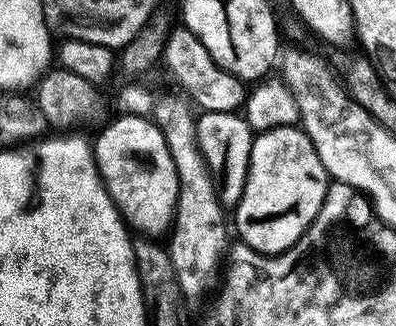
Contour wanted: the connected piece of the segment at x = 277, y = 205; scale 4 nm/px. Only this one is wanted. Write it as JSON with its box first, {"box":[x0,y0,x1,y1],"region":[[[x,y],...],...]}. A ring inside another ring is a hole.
{"box":[232,126,328,255],"region":[[[301,126],[276,127],[255,134],[244,191],[237,207],[232,211],[233,230],[234,227],[238,230],[238,235],[242,238],[239,240],[253,251],[259,251],[261,255],[280,255],[304,234],[316,213],[320,213],[327,186],[328,176],[324,165]]]}

